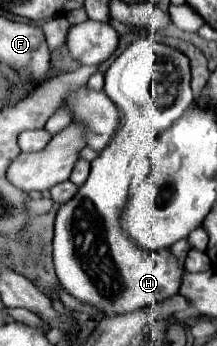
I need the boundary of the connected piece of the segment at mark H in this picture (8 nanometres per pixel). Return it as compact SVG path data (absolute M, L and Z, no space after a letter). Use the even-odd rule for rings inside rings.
M148 36L132 42L104 74L104 92L124 112L124 126L114 134L98 158L92 160L90 176L84 186L80 186L78 194L62 204L56 214L54 268L68 294L106 314L134 312L160 304L178 292L182 268L168 250L138 250L138 246L122 234L118 218L128 194L130 162L140 162L144 154L148 156L154 150L158 136L190 108L194 102L190 80L190 58L178 48L150 40ZM164 50L166 56L158 58L160 78L154 80L154 88L164 90L166 80L166 100L153 100L152 78L148 80L148 76L152 76L152 66L156 66L156 54L164 54Z

